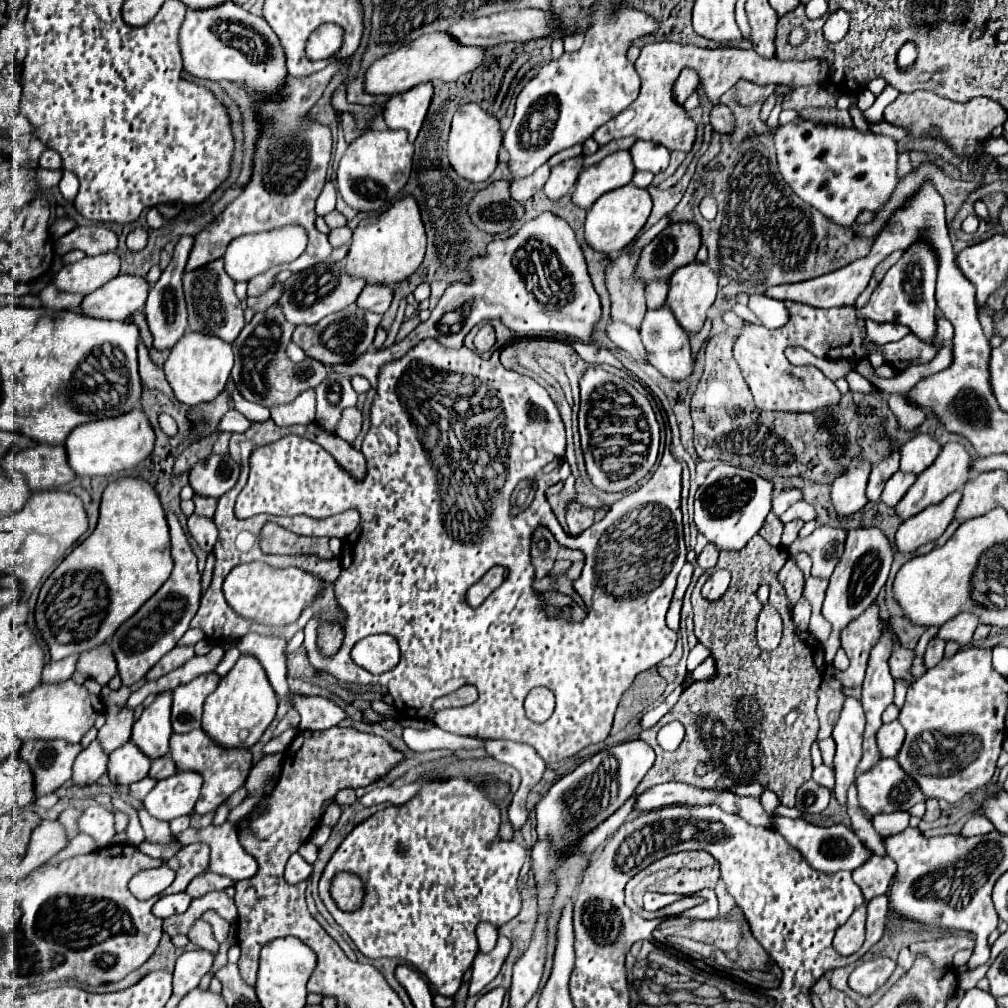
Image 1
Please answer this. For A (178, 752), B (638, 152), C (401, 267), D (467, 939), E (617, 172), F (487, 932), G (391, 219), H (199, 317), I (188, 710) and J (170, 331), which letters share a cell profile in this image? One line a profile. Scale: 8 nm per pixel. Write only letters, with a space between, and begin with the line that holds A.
A
B
C G
D
E
F
H
I
J

